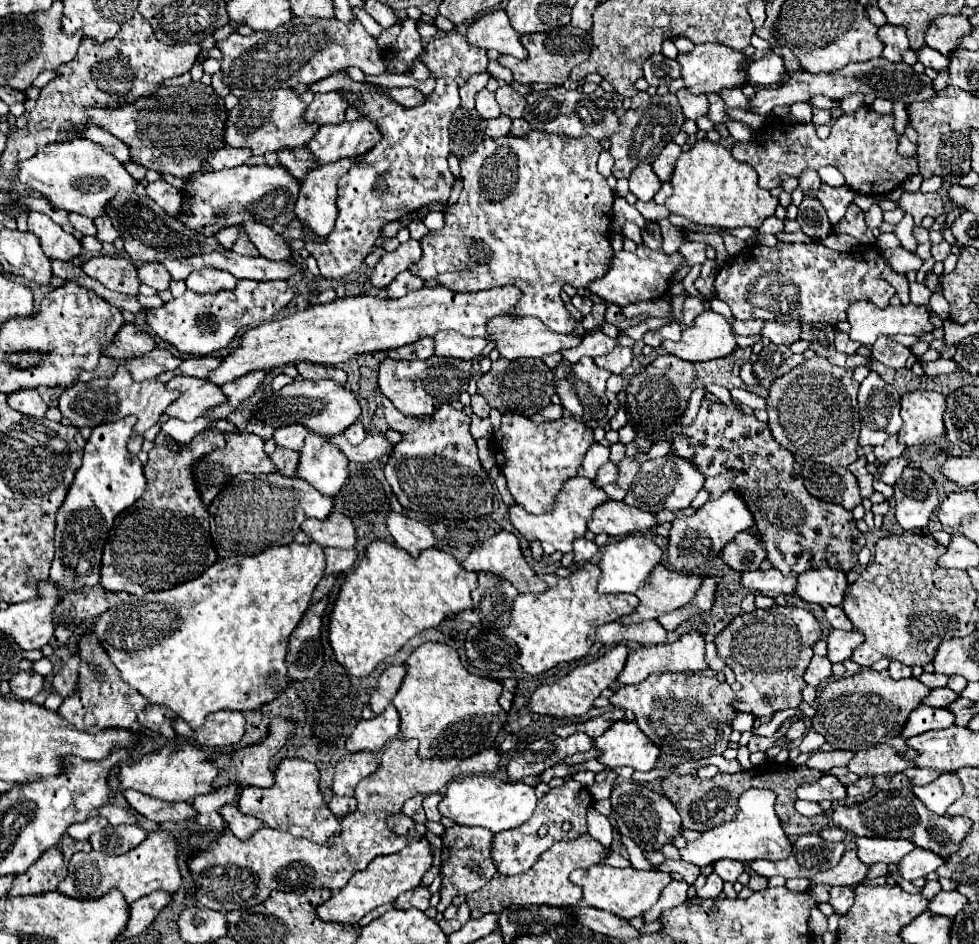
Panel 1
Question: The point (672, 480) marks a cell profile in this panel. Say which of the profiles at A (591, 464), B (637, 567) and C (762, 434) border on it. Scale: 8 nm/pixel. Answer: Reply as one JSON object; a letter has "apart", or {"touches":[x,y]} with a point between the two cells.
{"A":"apart","B":"apart","C":{"touches":[694,463]}}

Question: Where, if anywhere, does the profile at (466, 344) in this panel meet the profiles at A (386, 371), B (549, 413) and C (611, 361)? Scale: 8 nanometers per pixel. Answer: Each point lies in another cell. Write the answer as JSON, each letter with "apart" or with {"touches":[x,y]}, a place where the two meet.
{"A":{"touches":[452,357]},"B":"apart","C":"apart"}

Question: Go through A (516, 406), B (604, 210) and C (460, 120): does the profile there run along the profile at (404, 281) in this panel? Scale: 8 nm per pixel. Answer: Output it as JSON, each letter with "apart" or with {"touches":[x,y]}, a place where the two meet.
{"A":"apart","B":{"touches":[416,276]},"C":"apart"}

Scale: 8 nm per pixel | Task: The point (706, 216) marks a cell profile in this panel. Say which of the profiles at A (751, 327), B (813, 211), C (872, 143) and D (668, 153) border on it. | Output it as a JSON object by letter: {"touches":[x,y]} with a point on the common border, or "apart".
{"A":"apart","B":"apart","C":{"touches":[753,168]},"D":{"touches":[674,166]}}

